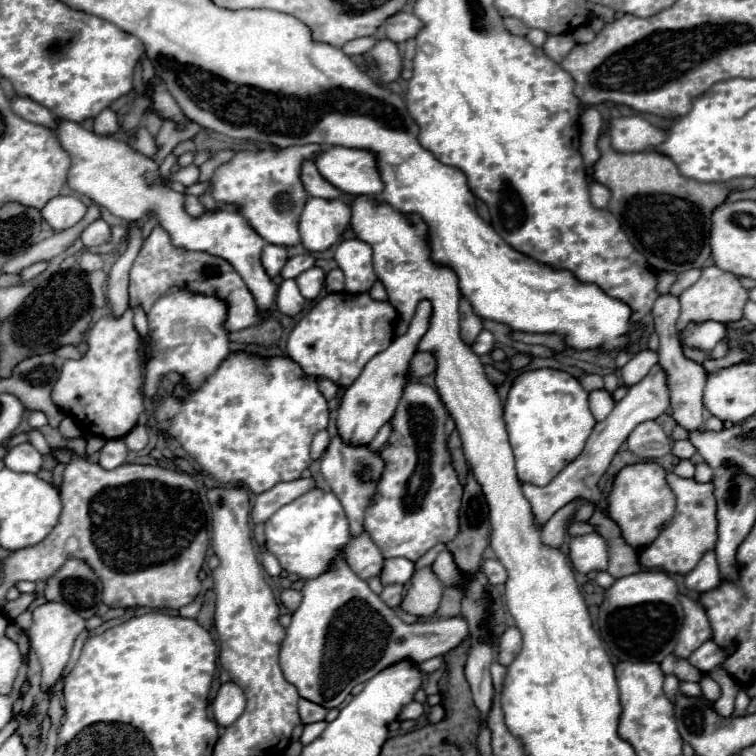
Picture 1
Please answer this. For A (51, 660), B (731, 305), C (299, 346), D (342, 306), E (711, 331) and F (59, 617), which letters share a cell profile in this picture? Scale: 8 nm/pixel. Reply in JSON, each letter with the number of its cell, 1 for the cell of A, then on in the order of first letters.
{"A":1,"B":2,"C":3,"D":3,"E":4,"F":1}

